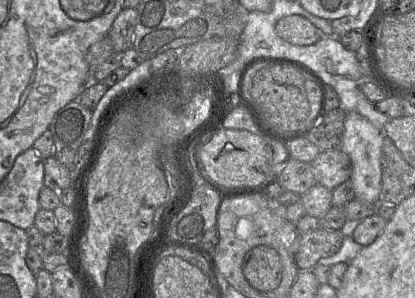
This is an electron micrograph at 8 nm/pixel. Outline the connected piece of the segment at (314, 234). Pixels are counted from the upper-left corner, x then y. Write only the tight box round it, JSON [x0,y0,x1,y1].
[294,228,344,271]

